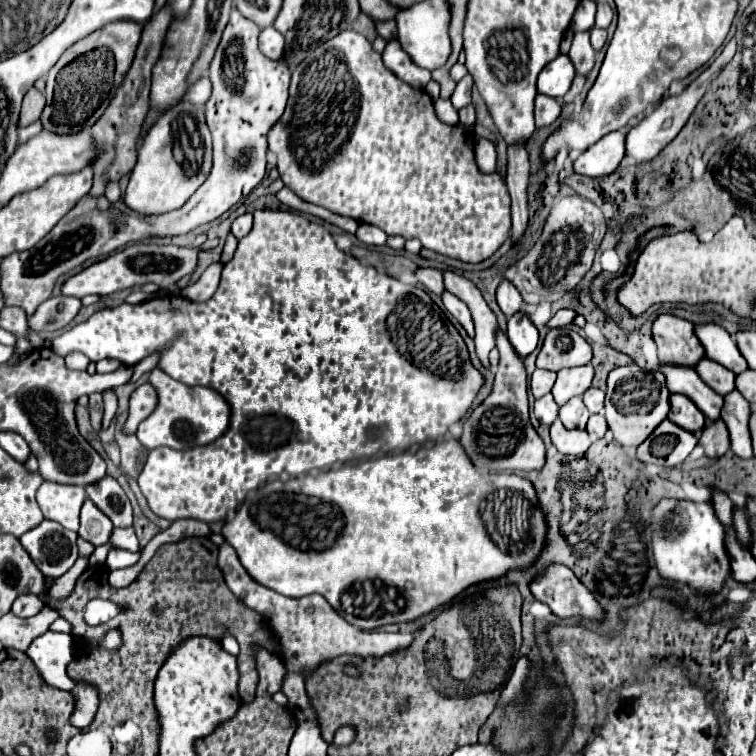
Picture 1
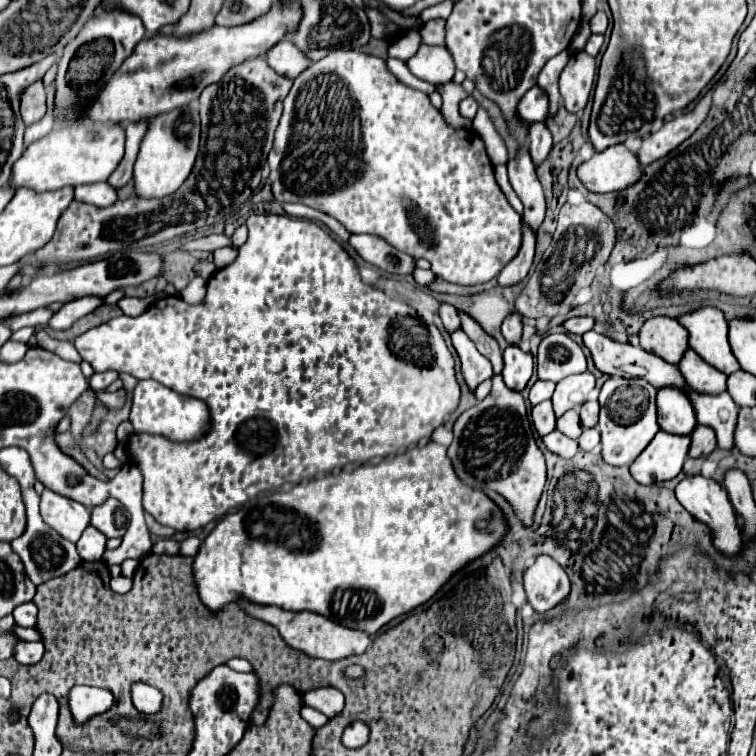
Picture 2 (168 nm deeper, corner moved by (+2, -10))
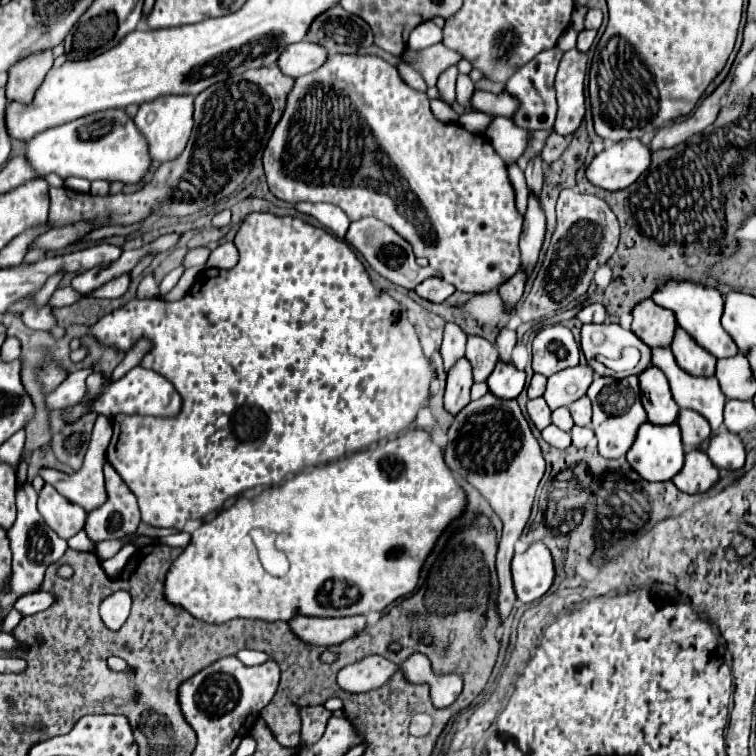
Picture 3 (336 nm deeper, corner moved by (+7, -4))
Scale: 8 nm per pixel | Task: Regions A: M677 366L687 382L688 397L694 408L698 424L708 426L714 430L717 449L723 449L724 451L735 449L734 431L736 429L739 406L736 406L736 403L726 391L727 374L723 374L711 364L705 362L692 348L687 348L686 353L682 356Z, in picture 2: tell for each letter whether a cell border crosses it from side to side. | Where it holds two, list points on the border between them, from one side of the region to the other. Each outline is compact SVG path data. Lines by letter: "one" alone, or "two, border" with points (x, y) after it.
A: two, border (688, 387), (690, 386), (701, 393), (725, 391)

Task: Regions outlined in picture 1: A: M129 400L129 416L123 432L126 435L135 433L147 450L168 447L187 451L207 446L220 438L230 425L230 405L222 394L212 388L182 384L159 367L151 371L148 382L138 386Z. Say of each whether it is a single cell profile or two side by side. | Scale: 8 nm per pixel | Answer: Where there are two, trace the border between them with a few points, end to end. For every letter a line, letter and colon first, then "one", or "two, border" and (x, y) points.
A: two, border (147, 383), (150, 383), (155, 388), (157, 404), (137, 426), (135, 432)

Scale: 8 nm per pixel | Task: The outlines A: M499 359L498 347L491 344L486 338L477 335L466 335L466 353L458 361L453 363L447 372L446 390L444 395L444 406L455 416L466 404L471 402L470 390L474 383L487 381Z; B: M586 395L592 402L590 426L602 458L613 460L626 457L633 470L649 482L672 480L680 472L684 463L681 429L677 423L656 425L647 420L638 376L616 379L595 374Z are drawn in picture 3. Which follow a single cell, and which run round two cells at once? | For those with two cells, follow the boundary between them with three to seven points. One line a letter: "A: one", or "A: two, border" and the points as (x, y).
A: two, border (463, 355), (470, 362), (474, 382)
B: two, border (647, 421), (637, 431), (636, 438), (627, 450), (626, 456)

